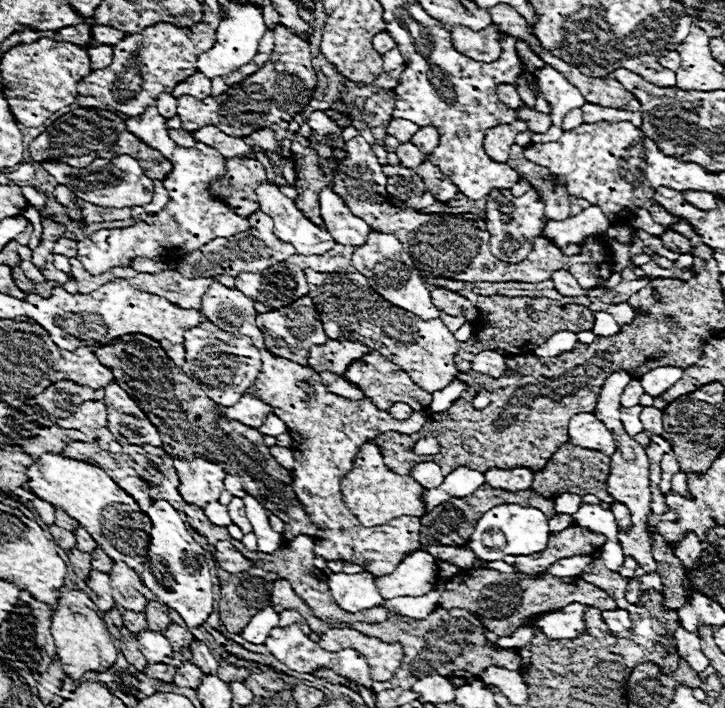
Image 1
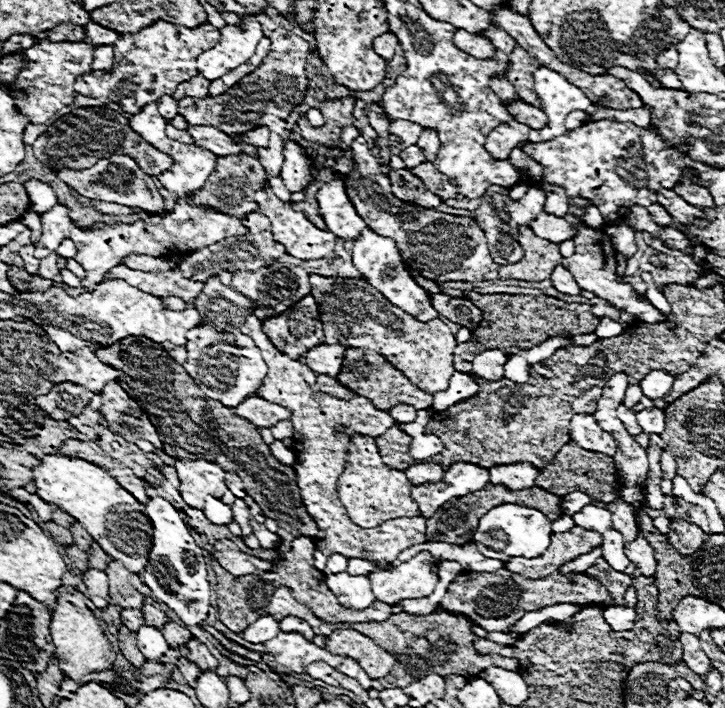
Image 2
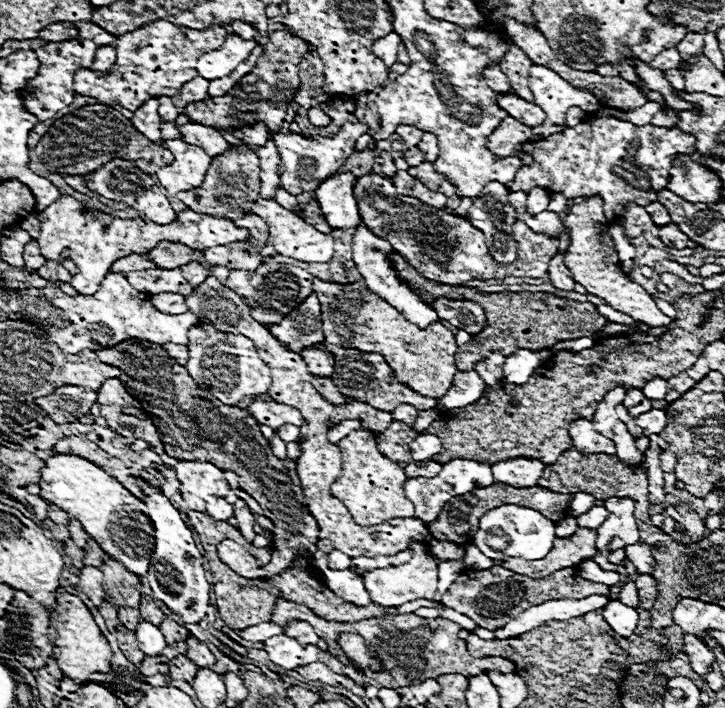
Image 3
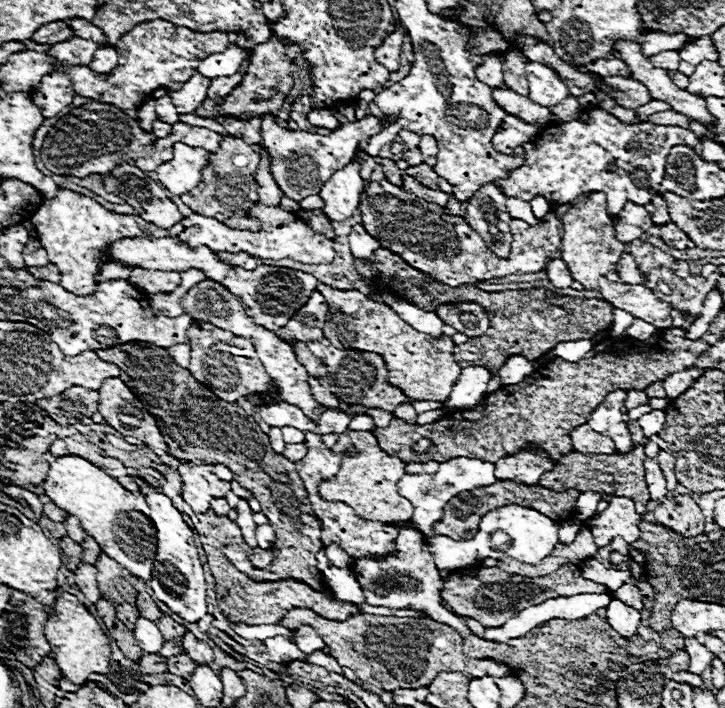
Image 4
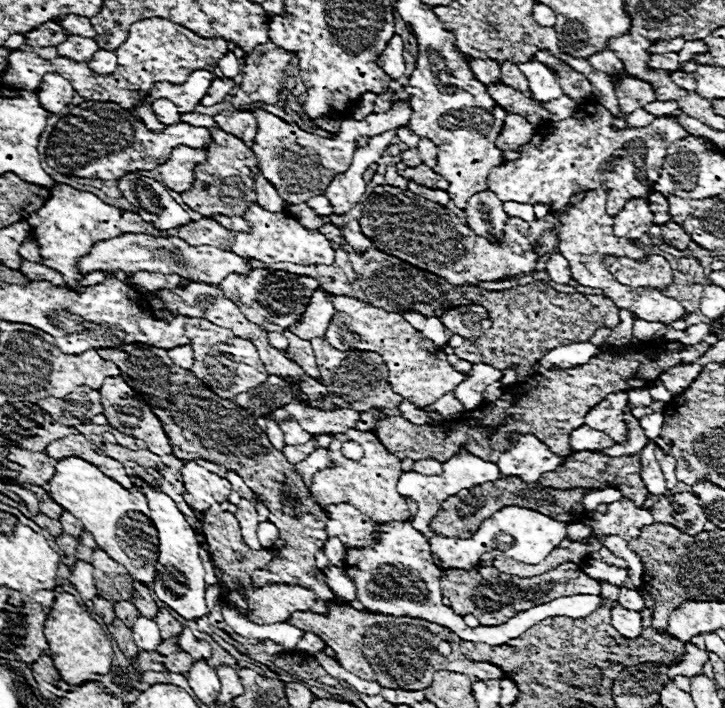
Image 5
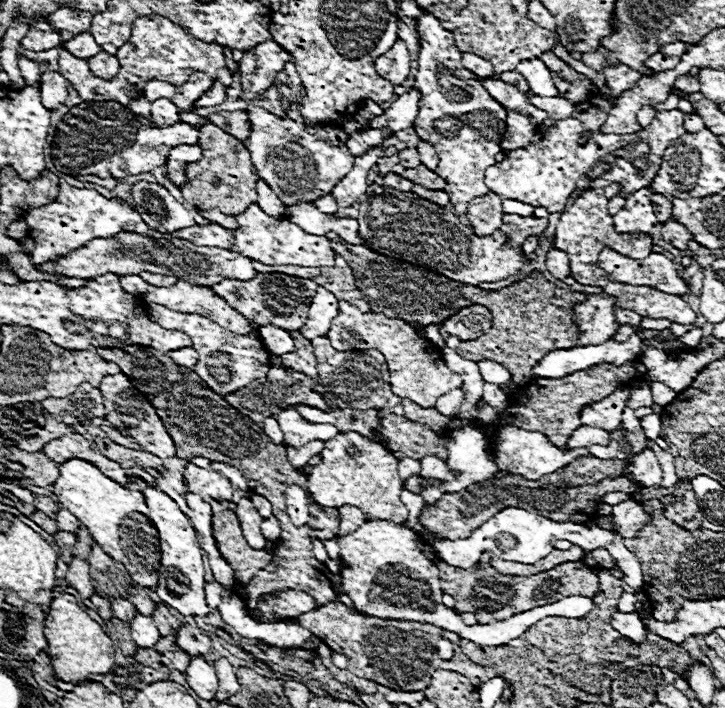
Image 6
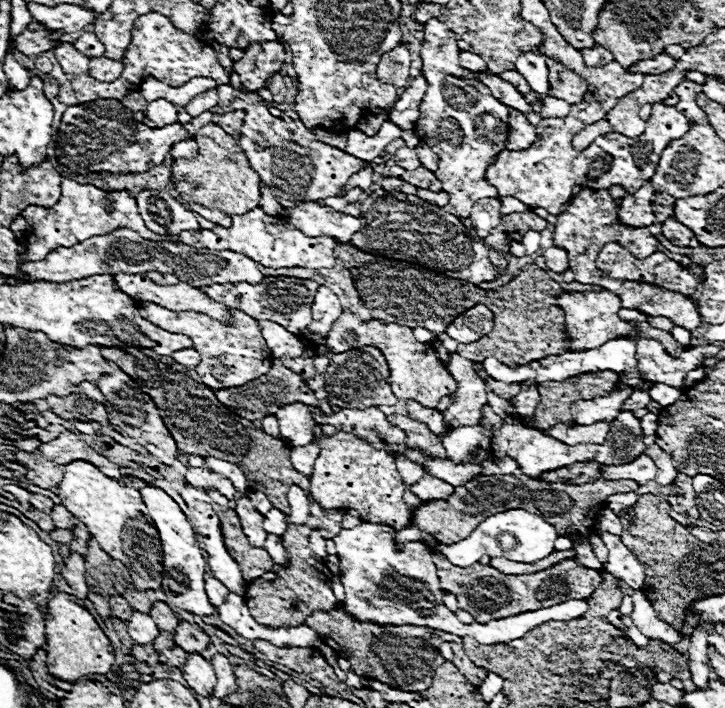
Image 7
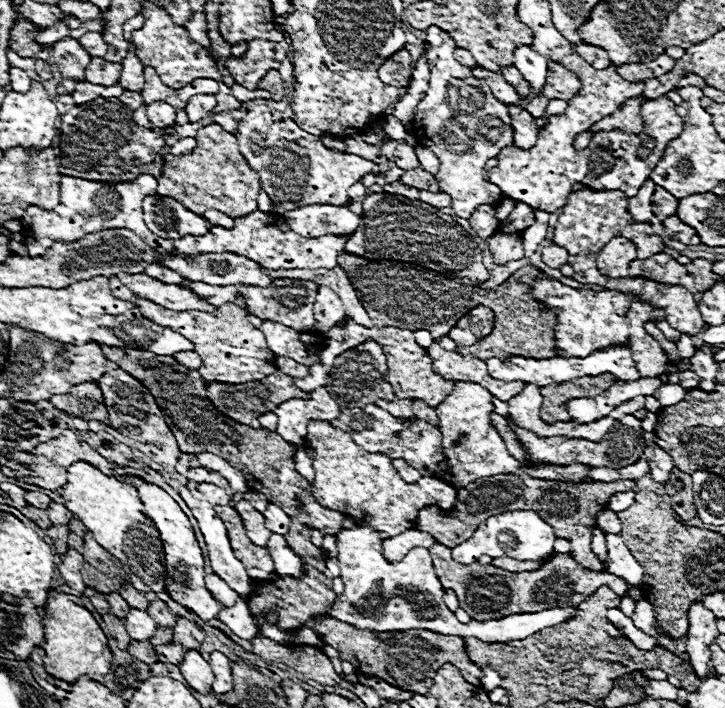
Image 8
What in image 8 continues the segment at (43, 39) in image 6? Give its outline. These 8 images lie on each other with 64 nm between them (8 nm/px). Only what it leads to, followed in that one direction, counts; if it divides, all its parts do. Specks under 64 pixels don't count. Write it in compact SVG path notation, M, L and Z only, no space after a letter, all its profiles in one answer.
M18 20L14 24L14 28L10 30L10 50L14 50L18 56L24 56L24 58L32 58L36 52L44 50L46 46L36 46L34 42L34 34L36 34L36 26L32 26L30 22L24 22L24 20Z

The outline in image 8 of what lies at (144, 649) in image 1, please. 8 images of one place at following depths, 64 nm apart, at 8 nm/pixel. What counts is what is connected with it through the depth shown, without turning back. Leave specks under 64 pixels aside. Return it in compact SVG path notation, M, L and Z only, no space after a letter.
M130 608L128 616L124 618L124 626L126 626L126 632L130 634L130 638L140 640L140 642L148 640L158 628L146 610L136 610L136 608Z

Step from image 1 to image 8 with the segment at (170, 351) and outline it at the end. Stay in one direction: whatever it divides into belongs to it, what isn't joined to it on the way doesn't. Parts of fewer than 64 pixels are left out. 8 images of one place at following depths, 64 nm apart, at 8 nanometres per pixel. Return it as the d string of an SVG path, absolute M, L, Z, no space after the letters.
M177 352L174 358L176 358L180 364L184 364L186 368L192 368L192 370L196 370L196 368L202 364L202 360L200 360L200 356L198 356L196 352Z

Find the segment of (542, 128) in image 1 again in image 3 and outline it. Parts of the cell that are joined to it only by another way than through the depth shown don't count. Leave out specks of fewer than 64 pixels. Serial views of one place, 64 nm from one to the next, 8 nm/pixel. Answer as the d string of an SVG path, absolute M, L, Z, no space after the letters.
M498 94L496 96L498 106L502 110L506 110L508 114L512 114L516 120L528 124L528 126L540 126L546 120L546 112L540 110L540 106L536 106L534 102L528 102L516 94Z

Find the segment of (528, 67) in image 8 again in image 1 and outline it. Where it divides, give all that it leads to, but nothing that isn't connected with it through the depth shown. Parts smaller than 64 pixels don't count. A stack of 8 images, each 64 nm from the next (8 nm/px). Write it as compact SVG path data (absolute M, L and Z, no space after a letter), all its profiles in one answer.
M548 64L538 72L538 84L540 84L538 86L540 92L544 94L546 102L552 108L552 112L550 112L552 128L544 134L532 134L530 142L532 144L556 142L556 138L560 138L560 134L564 132L564 128L562 128L564 116L574 108L582 108L586 104L586 100L576 86L572 86L558 70L554 70Z

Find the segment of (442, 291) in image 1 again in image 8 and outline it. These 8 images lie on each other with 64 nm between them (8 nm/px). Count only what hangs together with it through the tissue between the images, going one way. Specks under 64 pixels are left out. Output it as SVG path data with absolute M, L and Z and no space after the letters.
M488 306L472 308L448 334L458 346L472 346L486 338L494 328L494 312Z

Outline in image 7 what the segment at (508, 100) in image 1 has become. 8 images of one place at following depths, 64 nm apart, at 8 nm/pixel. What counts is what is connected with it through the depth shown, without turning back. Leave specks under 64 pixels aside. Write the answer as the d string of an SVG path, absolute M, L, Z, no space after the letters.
M460 52L460 64L472 72L488 72L488 68L484 66L484 62L476 56L476 54L470 54L470 52Z

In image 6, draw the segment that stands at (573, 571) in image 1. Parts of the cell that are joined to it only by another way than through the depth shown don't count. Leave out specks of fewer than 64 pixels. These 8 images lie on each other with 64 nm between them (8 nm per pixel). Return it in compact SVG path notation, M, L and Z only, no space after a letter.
M628 500L626 506L628 506L626 514L624 514L624 504L612 508L612 518L614 518L616 526L618 526L616 532L618 532L622 538L630 538L632 534L636 534L636 530L638 530L644 522L648 522L648 514L642 510L642 506L640 506L638 502Z

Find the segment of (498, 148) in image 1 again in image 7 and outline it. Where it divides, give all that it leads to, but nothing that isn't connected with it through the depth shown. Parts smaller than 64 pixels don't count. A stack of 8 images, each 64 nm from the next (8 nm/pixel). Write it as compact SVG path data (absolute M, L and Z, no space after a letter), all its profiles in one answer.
M510 108L510 136L506 142L506 148L510 150L524 150L536 142L536 128L528 122L526 114Z

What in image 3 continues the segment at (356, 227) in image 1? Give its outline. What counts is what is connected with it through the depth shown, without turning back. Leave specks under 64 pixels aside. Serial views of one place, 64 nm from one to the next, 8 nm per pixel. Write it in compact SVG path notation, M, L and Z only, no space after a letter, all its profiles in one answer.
M338 172L314 192L320 210L332 228L356 228L362 224L354 184L356 176L352 172Z

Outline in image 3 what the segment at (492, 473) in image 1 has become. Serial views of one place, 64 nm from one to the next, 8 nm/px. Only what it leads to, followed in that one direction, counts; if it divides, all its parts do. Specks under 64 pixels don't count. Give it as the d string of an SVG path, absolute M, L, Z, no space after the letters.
M510 458L496 462L492 466L496 482L510 486L536 486L538 478L544 474L546 464L534 458Z

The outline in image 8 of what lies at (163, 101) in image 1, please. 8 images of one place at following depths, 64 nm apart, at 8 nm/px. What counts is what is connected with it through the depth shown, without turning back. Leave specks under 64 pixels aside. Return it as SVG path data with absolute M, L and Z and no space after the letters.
M152 102L152 104L148 106L148 120L150 120L156 128L174 126L174 118L176 118L176 108L168 106L166 102Z

